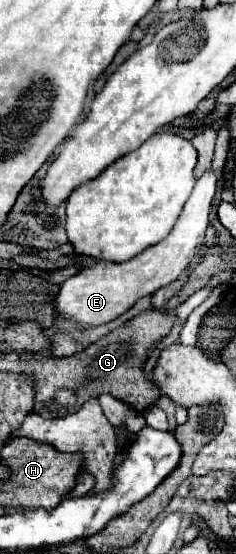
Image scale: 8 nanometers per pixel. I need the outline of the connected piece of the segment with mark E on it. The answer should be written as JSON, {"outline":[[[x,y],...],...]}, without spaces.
{"outline":[[[207,169],[195,183],[195,189],[185,203],[173,231],[159,243],[147,247],[143,253],[135,255],[123,263],[107,263],[97,261],[93,267],[87,267],[67,279],[55,299],[55,311],[71,317],[81,329],[91,325],[101,325],[117,319],[125,313],[133,303],[145,295],[153,295],[157,289],[173,283],[181,271],[191,263],[195,253],[205,243],[205,231],[209,227],[209,209],[213,195],[217,191],[219,173],[215,169]]]}

